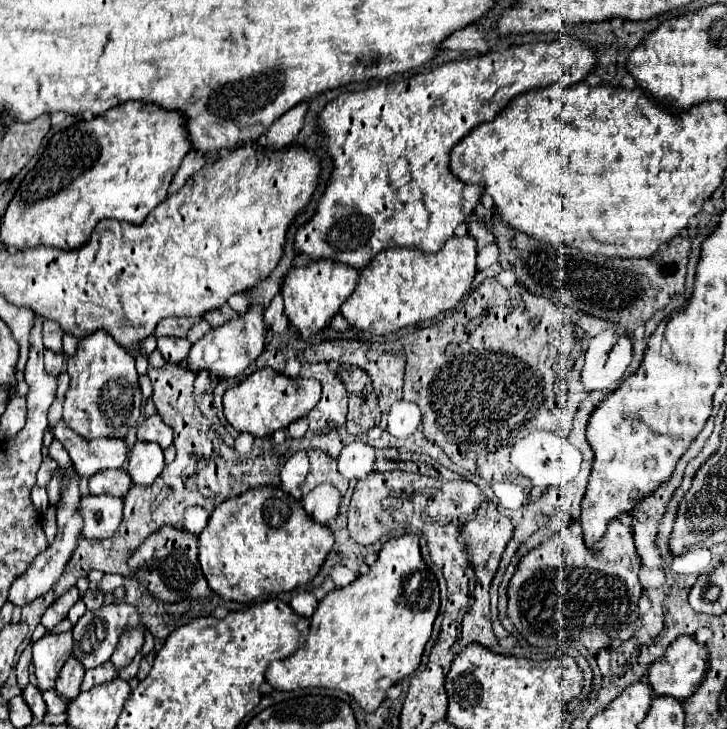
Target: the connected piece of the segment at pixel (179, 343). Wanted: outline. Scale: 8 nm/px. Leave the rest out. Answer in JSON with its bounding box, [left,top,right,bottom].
[157,338,191,364]

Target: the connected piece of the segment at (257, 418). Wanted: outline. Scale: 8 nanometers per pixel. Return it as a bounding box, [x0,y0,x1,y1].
[223,368,321,438]

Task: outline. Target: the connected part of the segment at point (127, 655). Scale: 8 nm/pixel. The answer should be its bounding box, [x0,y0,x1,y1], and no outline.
[111,624,145,670]

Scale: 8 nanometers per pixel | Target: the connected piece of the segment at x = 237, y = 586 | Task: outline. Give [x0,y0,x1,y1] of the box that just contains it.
[197,486,333,604]

